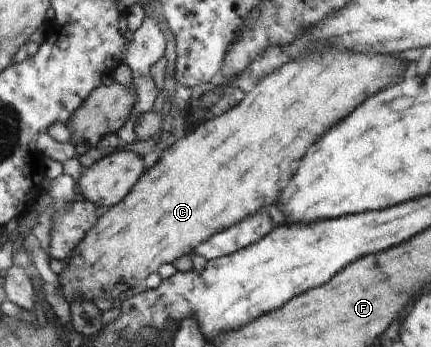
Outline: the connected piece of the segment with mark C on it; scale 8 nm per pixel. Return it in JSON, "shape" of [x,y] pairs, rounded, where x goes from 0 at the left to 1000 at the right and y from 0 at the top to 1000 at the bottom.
{"shape":[[[768,135],[717,159],[708,153],[703,170],[675,173],[638,210],[606,225],[550,308],[466,354],[445,383],[390,424],[383,447],[339,490],[283,579],[227,625],[135,793],[142,850],[160,873],[179,862],[188,870],[225,859],[267,865],[276,833],[299,839],[320,818],[336,818],[346,790],[364,784],[378,761],[401,761],[418,741],[441,735],[503,669],[596,617],[606,597],[643,585],[652,545],[689,493],[708,435],[773,360],[812,331],[833,297],[944,222],[954,182],[916,153],[824,153]]]}

